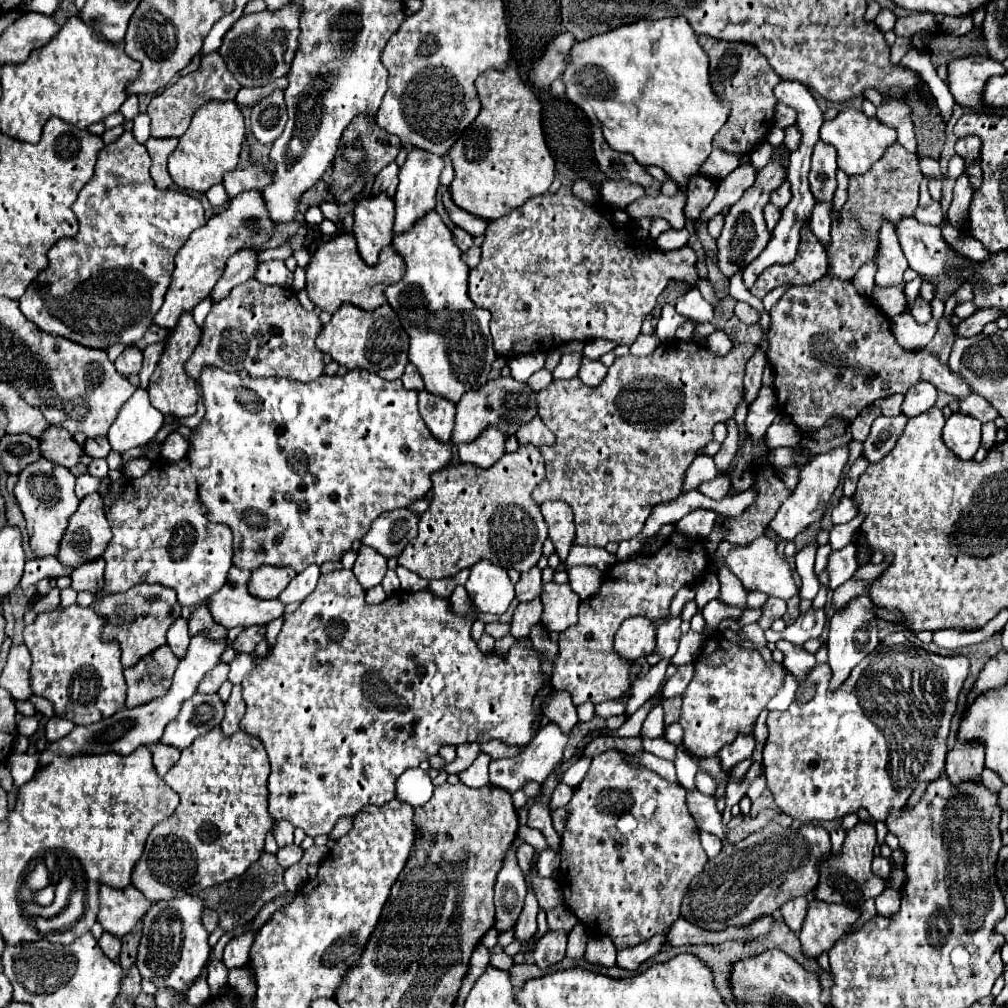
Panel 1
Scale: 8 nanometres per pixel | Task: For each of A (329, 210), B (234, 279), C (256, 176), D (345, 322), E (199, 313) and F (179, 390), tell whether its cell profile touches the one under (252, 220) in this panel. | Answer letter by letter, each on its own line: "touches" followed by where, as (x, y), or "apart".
A: apart
B: touches (224, 267)
C: touches (246, 190)
D: apart
E: touches (199, 302)
F: touches (179, 318)

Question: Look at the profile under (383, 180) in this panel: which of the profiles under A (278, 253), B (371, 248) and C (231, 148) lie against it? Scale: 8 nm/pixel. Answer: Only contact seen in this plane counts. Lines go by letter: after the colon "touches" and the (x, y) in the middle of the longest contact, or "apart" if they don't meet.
A: apart
B: touches (386, 194)
C: apart

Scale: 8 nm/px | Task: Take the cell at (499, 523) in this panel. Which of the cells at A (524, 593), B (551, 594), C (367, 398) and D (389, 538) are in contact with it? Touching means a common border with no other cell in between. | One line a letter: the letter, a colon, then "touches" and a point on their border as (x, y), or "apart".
A: touches (529, 570)
B: apart
C: touches (438, 470)
D: touches (412, 539)

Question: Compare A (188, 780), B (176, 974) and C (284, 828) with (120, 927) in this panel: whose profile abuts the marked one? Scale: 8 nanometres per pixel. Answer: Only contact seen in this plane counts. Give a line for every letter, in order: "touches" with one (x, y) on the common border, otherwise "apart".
A: touches (142, 893)
B: touches (145, 914)
C: apart

